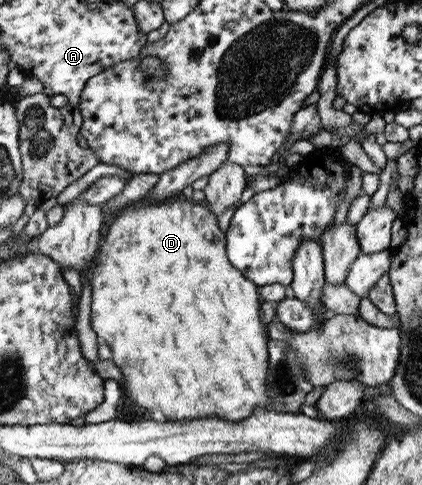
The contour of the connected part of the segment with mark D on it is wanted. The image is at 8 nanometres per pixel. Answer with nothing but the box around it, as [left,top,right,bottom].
[89,197,272,423]

